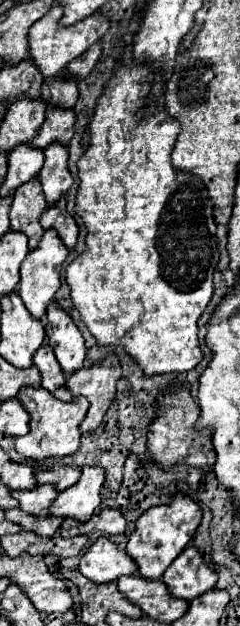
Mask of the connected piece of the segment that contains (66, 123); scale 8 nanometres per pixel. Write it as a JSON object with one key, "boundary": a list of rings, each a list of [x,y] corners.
{"boundary":[[[50,107],[46,111],[46,121],[40,127],[38,135],[30,141],[30,145],[34,149],[46,149],[52,143],[60,143],[60,145],[68,145],[70,139],[74,137],[74,111],[70,109],[56,109]]]}

